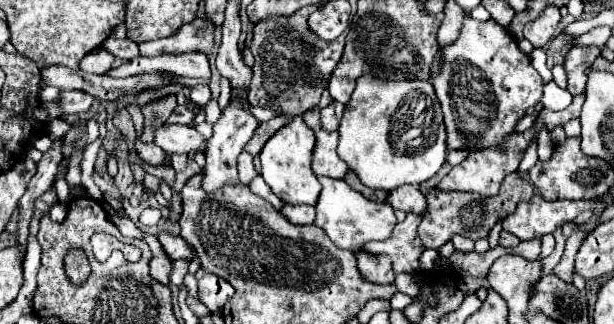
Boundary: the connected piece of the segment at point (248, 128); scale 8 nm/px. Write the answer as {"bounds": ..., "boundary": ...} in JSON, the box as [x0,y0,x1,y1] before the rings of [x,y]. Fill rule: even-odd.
{"bounds":[203,103,259,191],"boundary":[[[233,103],[221,113],[217,123],[213,125],[213,137],[207,141],[207,167],[205,167],[205,179],[203,179],[203,189],[205,191],[215,191],[223,187],[225,183],[239,183],[237,179],[237,157],[243,151],[245,143],[253,137],[255,129],[259,127],[259,121],[245,109],[235,107]]]}

